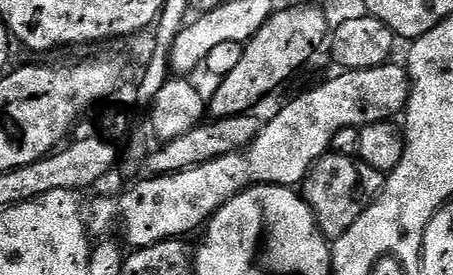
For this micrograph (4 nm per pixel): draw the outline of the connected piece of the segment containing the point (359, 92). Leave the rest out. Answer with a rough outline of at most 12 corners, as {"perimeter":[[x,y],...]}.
{"perimeter":[[405,65],[342,70],[243,150],[88,206],[130,248],[181,239],[252,186],[297,187],[336,132],[401,115]]}

